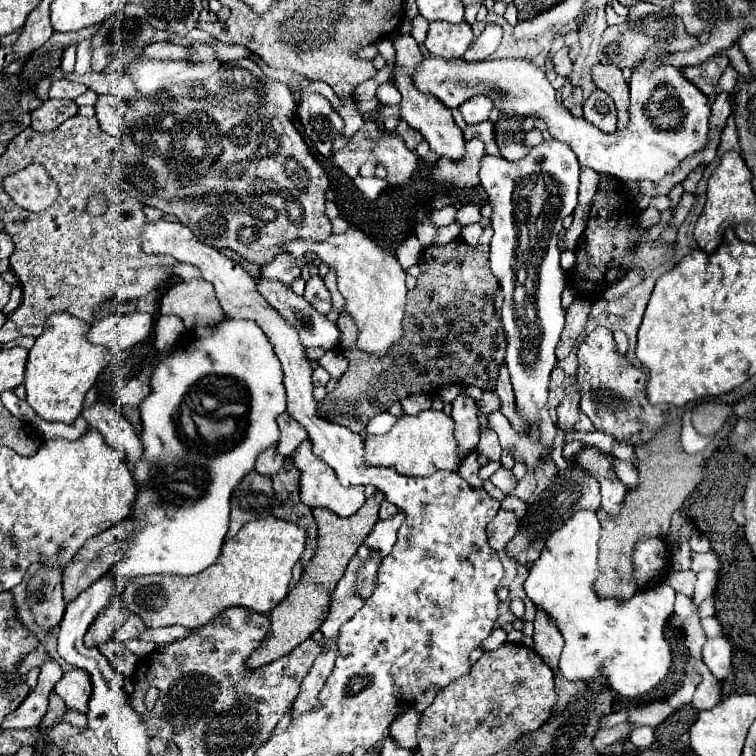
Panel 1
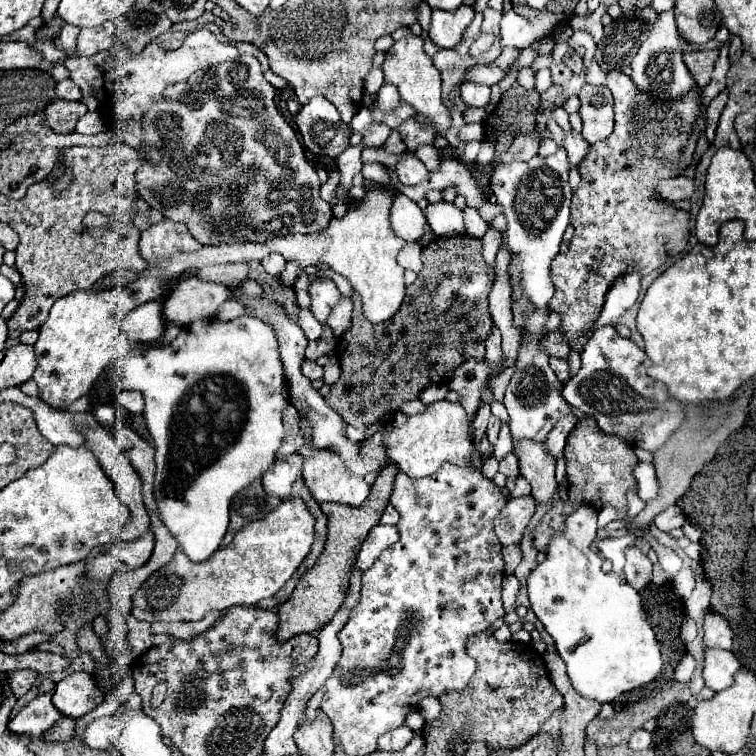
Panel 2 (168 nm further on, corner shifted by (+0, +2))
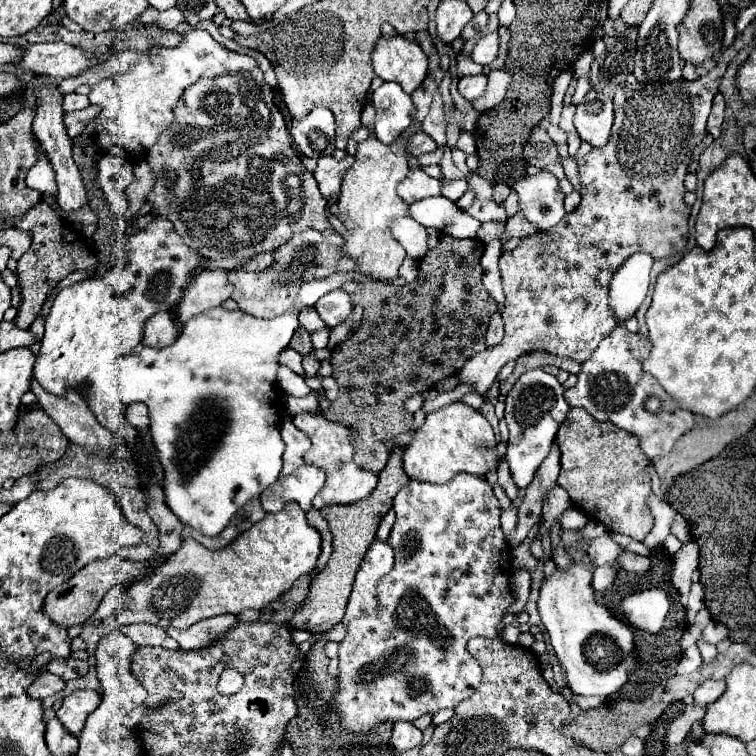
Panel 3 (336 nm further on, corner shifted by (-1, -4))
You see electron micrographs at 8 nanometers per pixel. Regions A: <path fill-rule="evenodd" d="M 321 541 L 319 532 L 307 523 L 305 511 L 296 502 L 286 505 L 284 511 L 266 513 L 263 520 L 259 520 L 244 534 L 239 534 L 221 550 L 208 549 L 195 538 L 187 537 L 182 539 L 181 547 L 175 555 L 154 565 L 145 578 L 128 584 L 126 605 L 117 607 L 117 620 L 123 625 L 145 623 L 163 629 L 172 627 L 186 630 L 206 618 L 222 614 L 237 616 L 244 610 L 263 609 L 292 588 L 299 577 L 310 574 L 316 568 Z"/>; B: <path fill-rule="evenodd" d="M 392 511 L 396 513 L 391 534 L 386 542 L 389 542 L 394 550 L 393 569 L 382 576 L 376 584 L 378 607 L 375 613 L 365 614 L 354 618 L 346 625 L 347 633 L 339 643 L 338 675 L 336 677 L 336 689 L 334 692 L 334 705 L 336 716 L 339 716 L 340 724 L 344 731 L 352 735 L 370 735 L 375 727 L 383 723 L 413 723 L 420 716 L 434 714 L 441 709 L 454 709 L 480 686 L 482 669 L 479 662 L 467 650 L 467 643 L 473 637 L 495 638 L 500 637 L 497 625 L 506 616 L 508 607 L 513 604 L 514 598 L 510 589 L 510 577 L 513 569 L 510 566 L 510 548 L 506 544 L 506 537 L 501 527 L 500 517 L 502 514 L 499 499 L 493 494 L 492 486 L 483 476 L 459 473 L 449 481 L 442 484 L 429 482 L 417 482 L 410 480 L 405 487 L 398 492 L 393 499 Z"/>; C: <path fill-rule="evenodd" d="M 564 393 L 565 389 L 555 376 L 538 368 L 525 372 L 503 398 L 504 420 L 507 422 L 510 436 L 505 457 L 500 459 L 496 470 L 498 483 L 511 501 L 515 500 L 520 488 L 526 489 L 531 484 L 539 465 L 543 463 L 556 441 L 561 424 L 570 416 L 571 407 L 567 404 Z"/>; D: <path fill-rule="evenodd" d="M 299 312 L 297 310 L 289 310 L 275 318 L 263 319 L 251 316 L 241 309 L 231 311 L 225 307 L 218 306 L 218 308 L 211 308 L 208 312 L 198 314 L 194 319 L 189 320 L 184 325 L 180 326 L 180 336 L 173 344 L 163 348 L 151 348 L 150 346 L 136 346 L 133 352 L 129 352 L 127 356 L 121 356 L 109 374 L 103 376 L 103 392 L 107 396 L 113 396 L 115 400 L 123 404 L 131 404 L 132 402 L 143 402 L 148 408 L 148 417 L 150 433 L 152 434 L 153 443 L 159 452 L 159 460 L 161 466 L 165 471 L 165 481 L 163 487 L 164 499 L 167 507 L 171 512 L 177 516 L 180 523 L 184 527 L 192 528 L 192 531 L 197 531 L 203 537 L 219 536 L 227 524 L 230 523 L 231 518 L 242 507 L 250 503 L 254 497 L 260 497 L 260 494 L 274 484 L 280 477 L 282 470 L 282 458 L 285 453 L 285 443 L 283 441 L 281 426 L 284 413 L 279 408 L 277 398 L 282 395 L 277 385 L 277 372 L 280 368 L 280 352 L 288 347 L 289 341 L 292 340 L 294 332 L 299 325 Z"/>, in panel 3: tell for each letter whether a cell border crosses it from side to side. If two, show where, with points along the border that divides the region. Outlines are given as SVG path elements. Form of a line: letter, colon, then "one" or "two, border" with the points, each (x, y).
A: one
B: one
C: two, border (505, 457), (504, 459), (507, 462), (512, 481), (519, 488)
D: one

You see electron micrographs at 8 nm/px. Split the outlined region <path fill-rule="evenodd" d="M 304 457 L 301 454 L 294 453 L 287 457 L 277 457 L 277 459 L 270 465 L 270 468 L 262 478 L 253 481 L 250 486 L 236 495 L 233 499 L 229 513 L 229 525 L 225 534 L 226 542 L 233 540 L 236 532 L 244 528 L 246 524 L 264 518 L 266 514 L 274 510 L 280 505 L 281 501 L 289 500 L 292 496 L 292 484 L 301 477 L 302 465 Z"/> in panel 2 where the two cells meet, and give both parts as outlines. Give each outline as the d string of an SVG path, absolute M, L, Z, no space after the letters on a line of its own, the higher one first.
M294 453L287 457L277 457L261 478L266 494L277 496L280 501L289 500L292 496L292 484L301 477L304 457Z
M261 479L253 481L250 486L236 495L229 513L229 525L225 534L226 542L233 540L236 532L246 524L264 518L266 514L280 505L280 498L266 494Z

